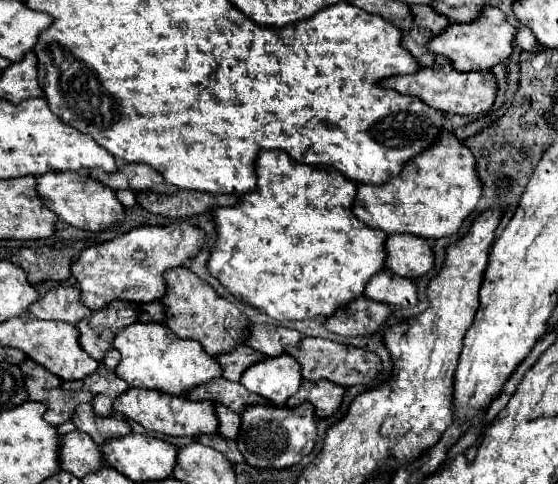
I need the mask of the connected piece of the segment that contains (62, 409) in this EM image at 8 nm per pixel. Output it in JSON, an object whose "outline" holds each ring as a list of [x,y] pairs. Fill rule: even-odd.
{"outline":[[[31,359],[23,361],[19,367],[25,375],[25,391],[29,391],[29,399],[47,405],[45,421],[53,427],[65,423],[73,415],[75,405],[93,401],[93,395],[89,391],[61,389],[61,379]]]}

